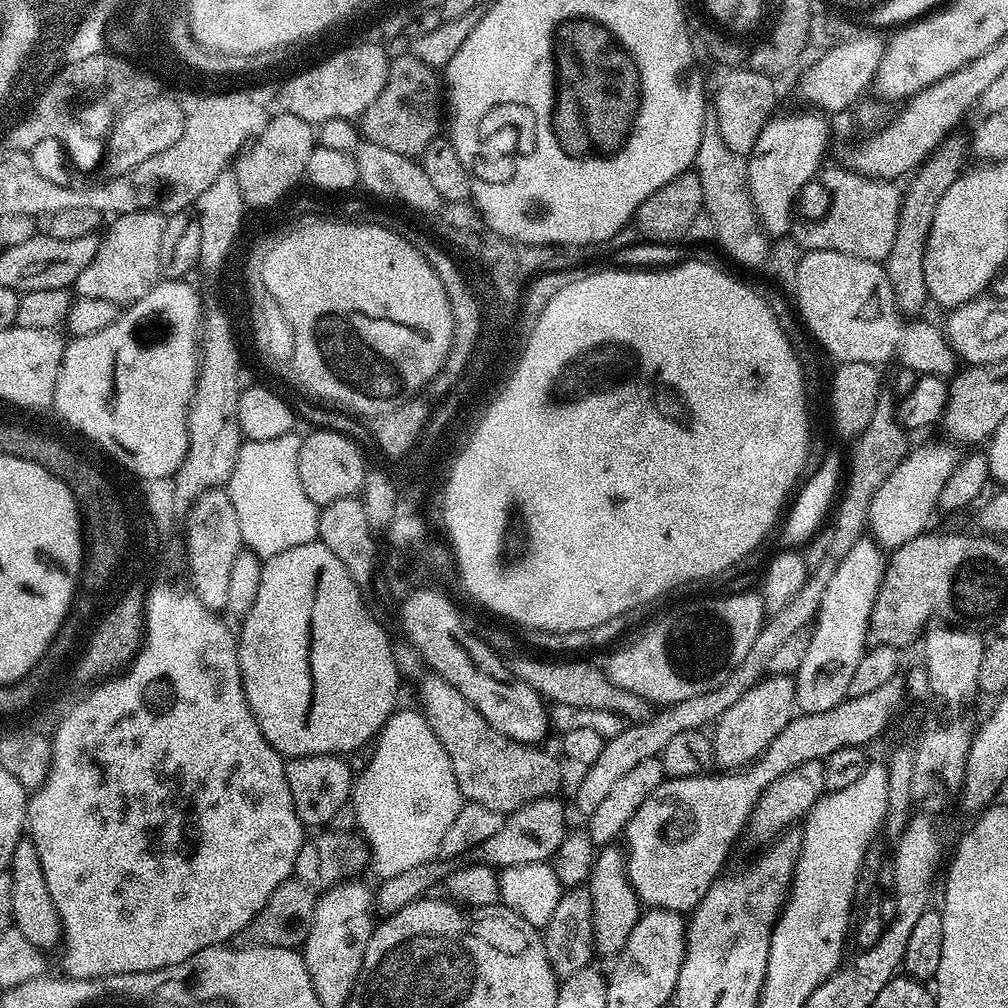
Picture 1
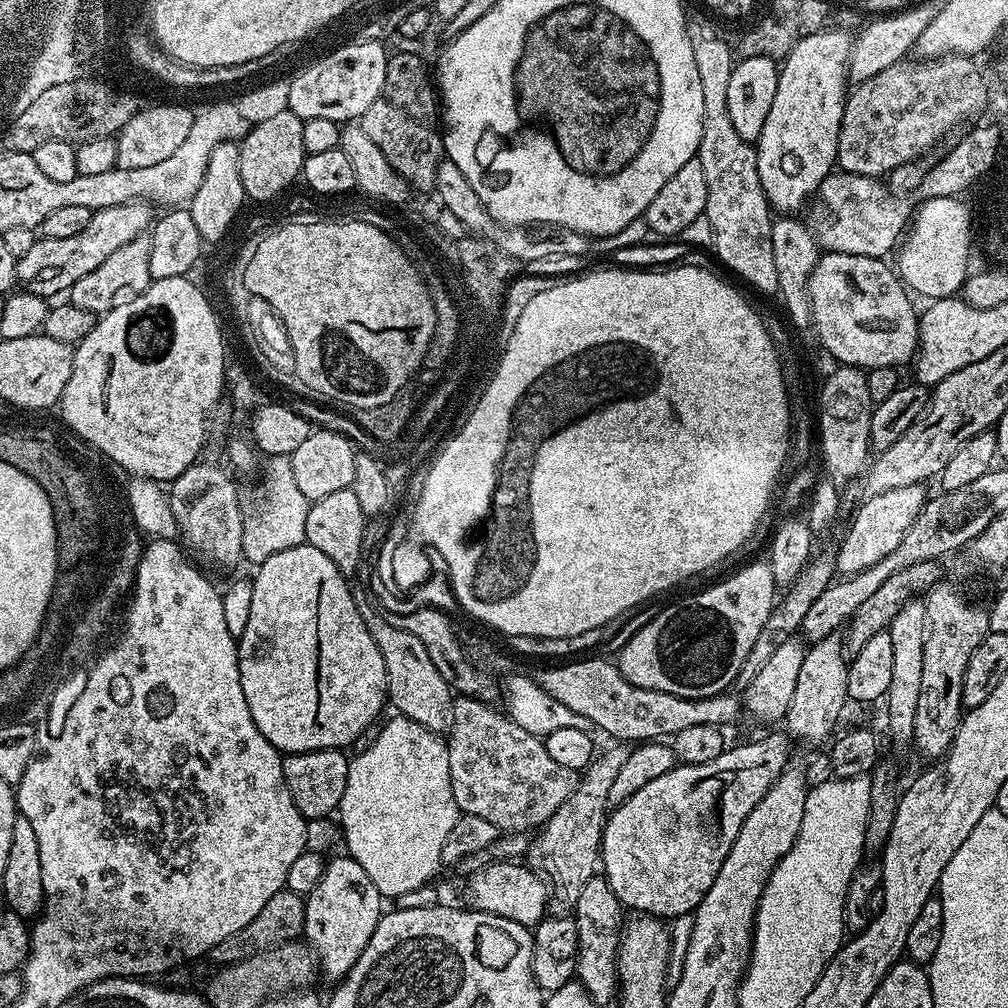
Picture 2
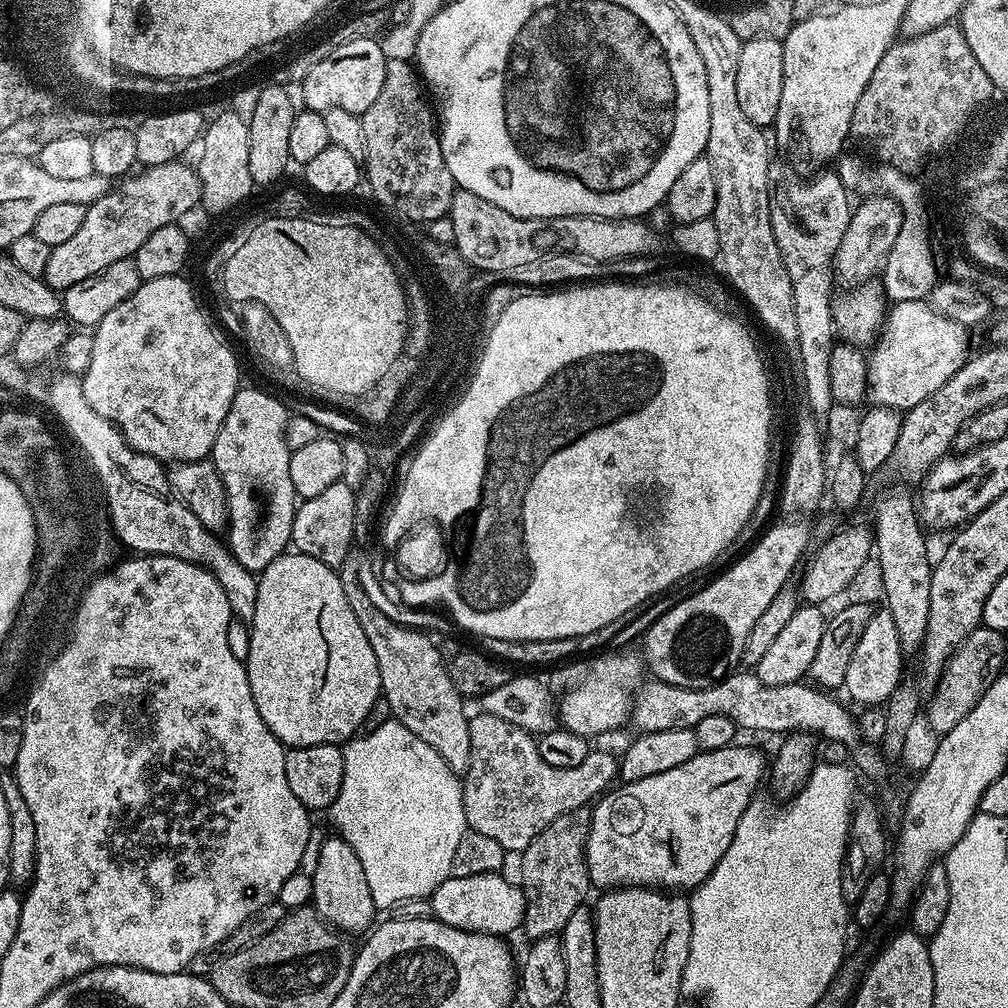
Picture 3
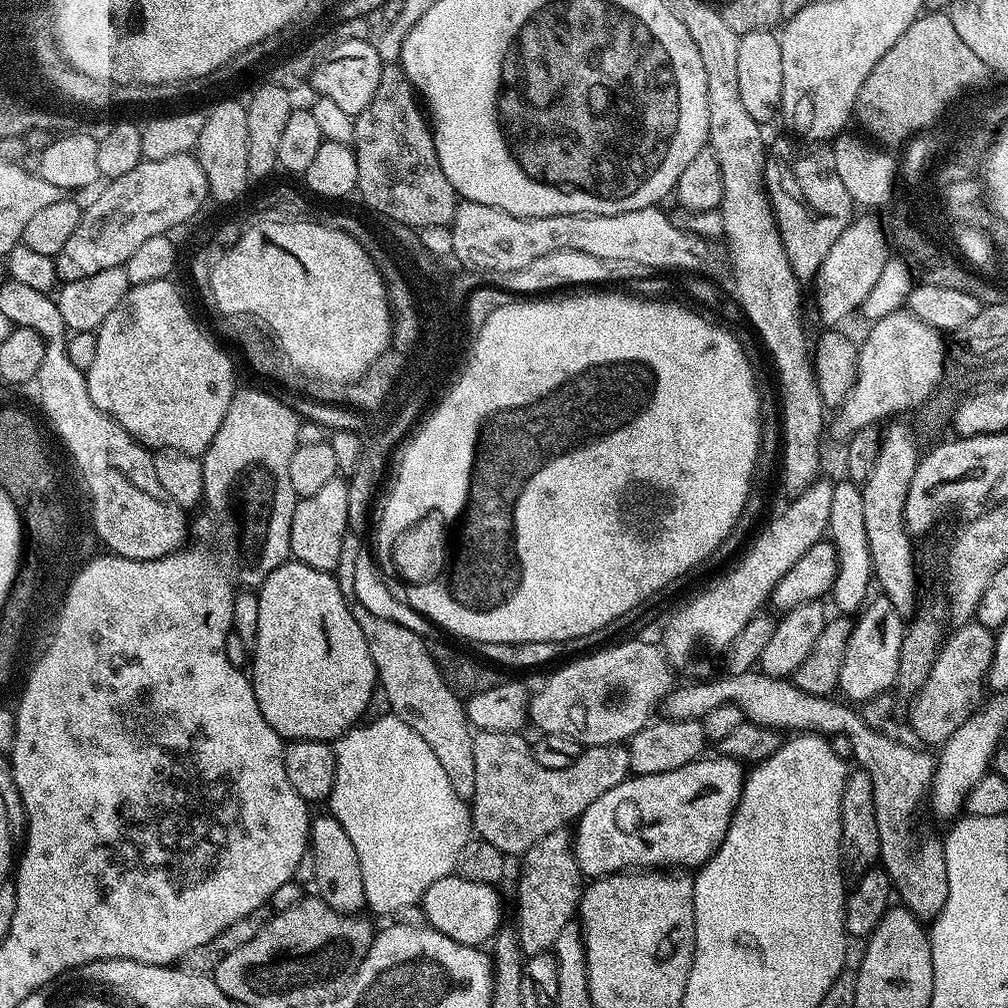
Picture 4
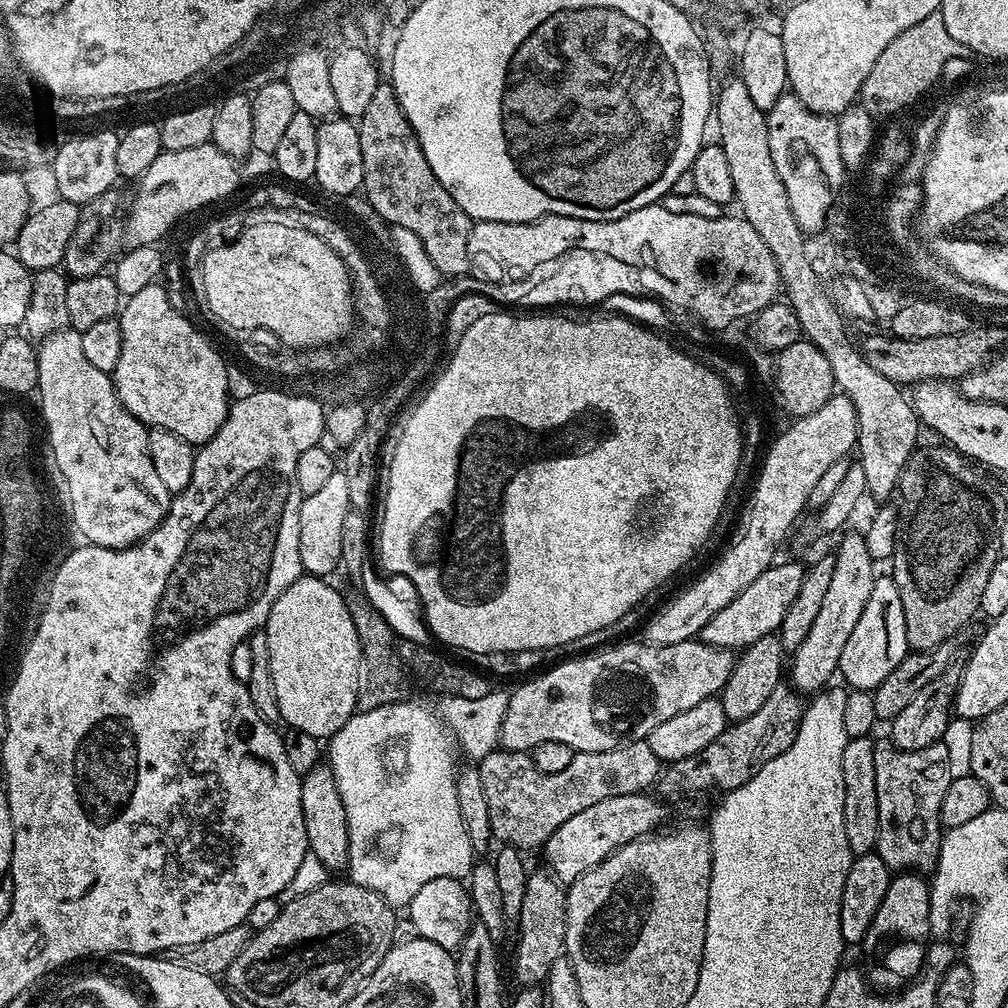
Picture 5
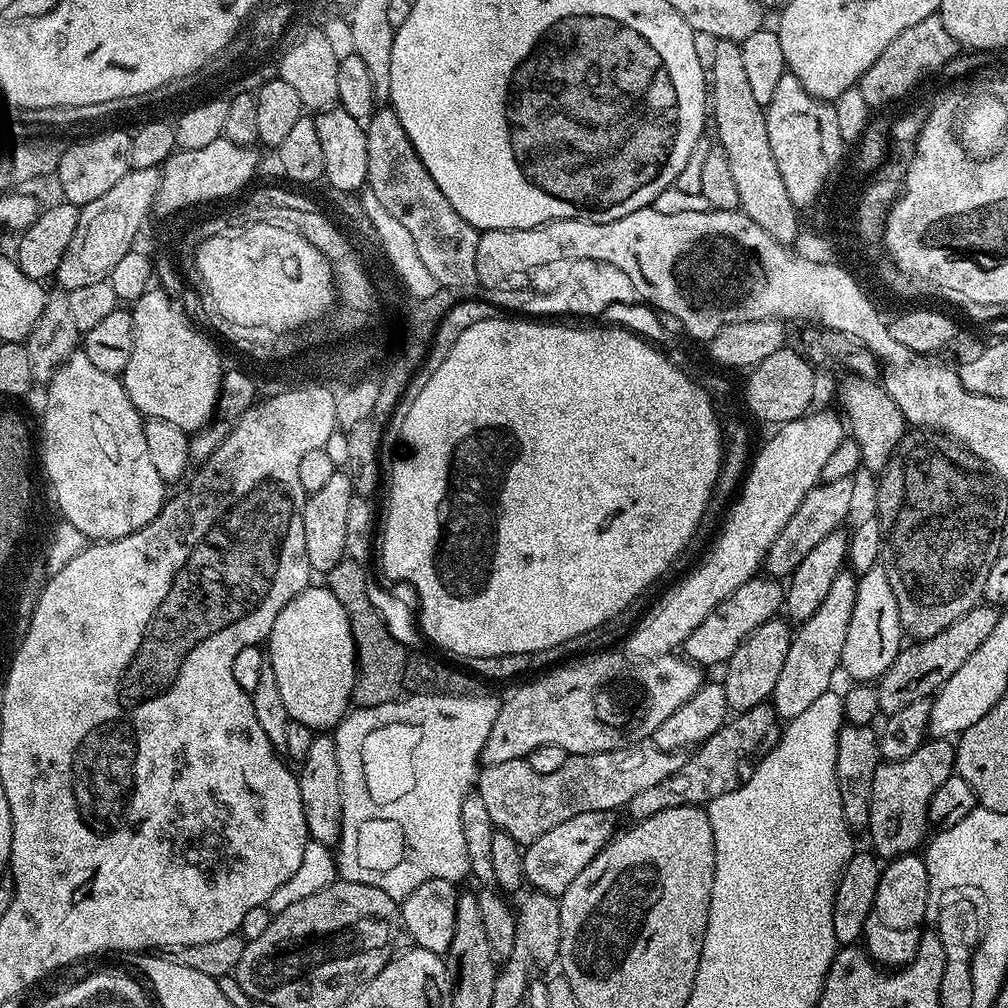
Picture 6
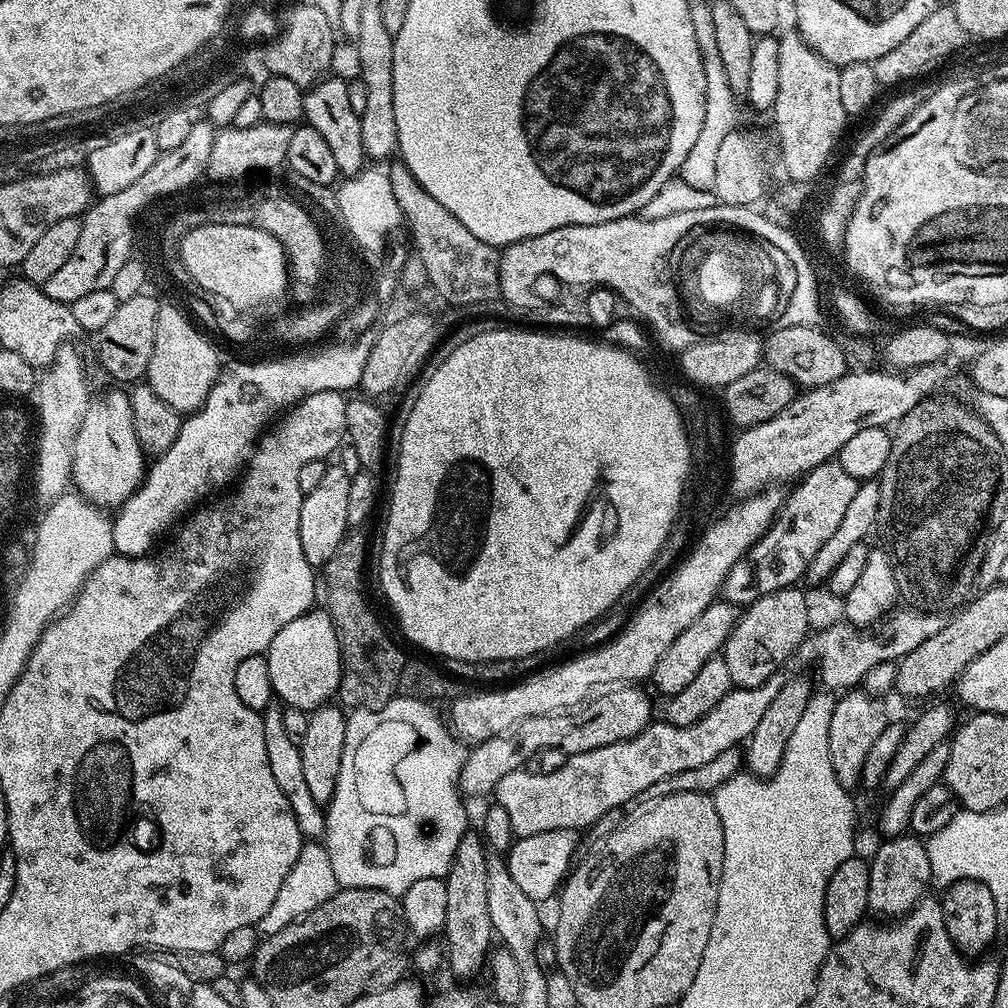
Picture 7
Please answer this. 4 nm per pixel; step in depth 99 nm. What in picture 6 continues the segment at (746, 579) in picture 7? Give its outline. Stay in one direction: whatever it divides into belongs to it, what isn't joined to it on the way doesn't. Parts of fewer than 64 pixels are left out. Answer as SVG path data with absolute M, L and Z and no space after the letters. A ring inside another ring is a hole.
M852 478L829 480L809 490L806 498L802 498L802 506L798 506L798 510L794 510L793 516L790 517L790 522L782 526L778 538L774 538L774 546L770 546L767 556L764 557L762 568L769 577L791 576L798 562L802 562L802 558L806 558L806 554L810 554L810 550L814 550L814 546L818 546L818 542L826 538L826 534L845 523L843 520L847 518L848 511L852 508L852 499L856 496L856 482Z

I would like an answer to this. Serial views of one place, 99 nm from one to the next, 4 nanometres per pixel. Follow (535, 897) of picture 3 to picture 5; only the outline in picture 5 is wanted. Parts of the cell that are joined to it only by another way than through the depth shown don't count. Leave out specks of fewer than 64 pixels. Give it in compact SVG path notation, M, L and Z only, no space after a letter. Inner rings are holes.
M533 871L526 882L525 898L522 901L518 925L520 942L516 946L516 976L524 986L534 986L547 981L550 966L564 952L566 934L566 895L565 885L547 871Z

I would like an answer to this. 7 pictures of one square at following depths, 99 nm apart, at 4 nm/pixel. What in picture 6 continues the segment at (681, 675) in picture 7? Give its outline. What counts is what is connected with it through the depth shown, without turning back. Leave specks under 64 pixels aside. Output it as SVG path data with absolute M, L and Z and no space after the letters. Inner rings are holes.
M763 578L764 580L747 580L730 598L723 600L710 614L706 614L706 619L700 625L694 626L694 634L686 638L682 645L682 652L693 665L701 669L712 668L715 664L719 666L727 665L728 660L738 650L741 640L747 640L749 634L758 626L762 626L765 621L771 619L784 604L785 589L780 588L773 579Z

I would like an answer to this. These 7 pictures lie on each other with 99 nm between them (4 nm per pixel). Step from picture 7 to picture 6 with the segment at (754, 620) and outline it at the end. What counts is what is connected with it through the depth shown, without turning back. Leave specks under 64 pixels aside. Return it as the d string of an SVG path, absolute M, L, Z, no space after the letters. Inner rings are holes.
M780 618L768 619L762 626L755 628L747 640L741 640L738 650L734 650L734 654L723 669L725 672L722 683L726 690L728 706L737 713L746 712L749 708L765 703L771 697L775 682L782 672L794 632L792 628L788 629L787 619L784 619L785 621L778 619Z

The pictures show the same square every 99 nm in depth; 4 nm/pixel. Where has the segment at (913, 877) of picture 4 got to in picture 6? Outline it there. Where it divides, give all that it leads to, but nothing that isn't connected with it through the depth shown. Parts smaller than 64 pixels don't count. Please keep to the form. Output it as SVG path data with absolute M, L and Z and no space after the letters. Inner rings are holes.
M930 738L920 745L916 751L904 760L883 763L877 767L872 783L872 801L868 807L867 835L872 835L871 847L880 858L895 858L906 856L917 851L916 847L923 845L926 840L924 831L929 831L928 803L934 798L934 790L946 782L946 778L954 775L956 766L956 745L948 738Z

